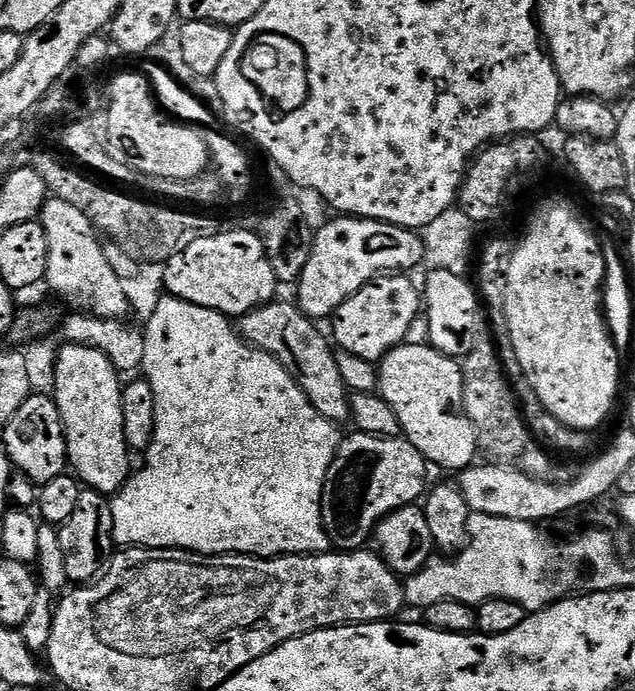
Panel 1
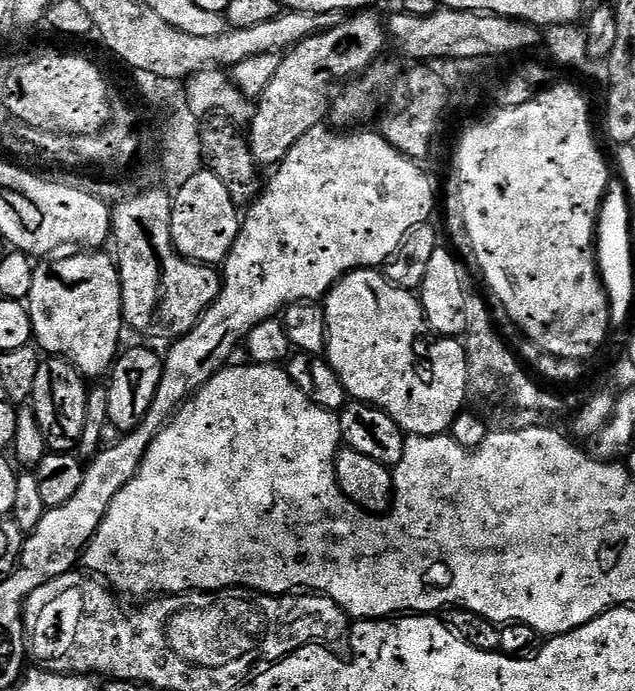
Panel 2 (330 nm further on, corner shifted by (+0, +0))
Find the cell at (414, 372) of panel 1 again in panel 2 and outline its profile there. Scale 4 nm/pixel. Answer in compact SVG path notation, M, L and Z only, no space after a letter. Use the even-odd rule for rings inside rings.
M359 268L346 275L335 284L322 301L322 307L326 314L326 334L328 335L328 347L326 359L328 364L338 374L342 386L348 391L353 401L362 404L371 404L373 408L381 408L396 425L408 436L443 436L452 427L456 417L465 411L468 400L468 359L464 353L464 345L456 338L441 338L433 332L424 316L424 307L419 299L409 289L399 288L388 279L383 271L375 268Z

